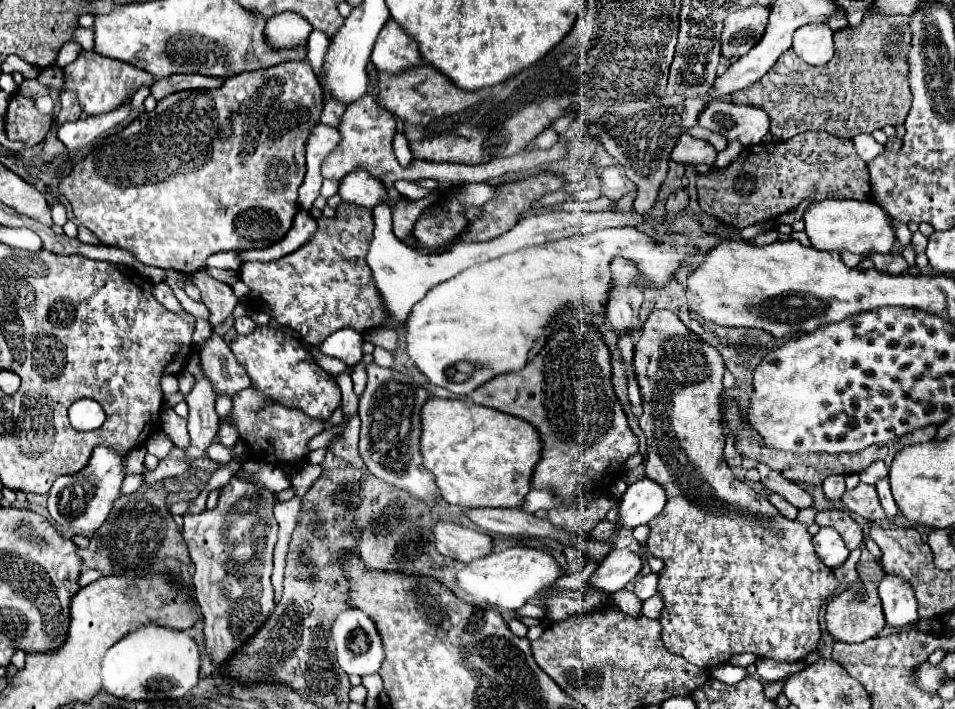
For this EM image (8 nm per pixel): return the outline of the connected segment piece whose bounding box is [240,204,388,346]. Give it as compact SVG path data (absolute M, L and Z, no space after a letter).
M340 204L334 218L318 218L318 230L300 250L274 262L244 262L240 280L250 288L248 306L266 312L280 326L300 332L306 344L318 346L332 332L352 328L366 332L384 326L386 312L364 260L372 240L372 212Z

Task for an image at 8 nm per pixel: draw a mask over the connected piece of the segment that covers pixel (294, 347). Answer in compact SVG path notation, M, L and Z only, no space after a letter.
M258 326L248 336L238 334L232 340L230 350L236 356L238 364L250 376L252 388L258 390L266 400L288 408L296 408L306 416L322 422L326 422L332 416L332 412L338 408L340 388L334 376L330 376L318 366L314 356L304 348L304 344L298 338L284 334L282 330L276 330L272 326L264 326L264 328Z

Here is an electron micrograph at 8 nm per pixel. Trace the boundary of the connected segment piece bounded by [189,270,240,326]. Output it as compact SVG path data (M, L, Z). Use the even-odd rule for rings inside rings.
M205 270L195 272L195 275L190 274L189 277L200 290L202 302L210 310L210 324L212 326L222 324L232 314L236 304L240 304L240 300L236 298L236 294L232 292L232 288L228 284L210 278Z

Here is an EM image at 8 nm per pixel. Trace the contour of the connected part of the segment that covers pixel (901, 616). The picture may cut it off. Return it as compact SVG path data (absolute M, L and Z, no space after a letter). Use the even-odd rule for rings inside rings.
M888 574L878 584L878 592L882 598L882 608L888 626L904 628L918 620L918 602L914 590L900 576Z

